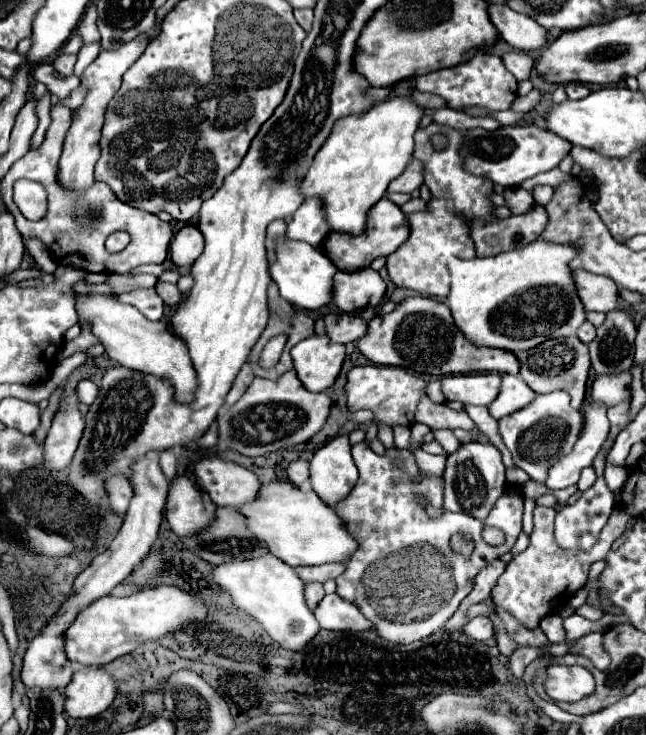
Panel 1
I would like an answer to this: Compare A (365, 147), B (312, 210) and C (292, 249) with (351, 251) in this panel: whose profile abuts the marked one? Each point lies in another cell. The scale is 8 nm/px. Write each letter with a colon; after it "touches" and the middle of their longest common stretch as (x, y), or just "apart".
A: touches (365, 221)
B: touches (324, 238)
C: touches (329, 258)

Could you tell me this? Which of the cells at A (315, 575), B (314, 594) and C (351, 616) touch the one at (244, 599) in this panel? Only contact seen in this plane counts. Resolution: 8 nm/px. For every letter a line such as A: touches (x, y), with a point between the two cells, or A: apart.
A: touches (298, 576)
B: touches (305, 599)
C: touches (316, 620)

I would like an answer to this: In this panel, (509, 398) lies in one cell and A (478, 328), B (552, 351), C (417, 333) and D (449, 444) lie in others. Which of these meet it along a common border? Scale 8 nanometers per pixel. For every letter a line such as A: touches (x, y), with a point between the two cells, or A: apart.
A: apart
B: touches (527, 385)
C: touches (510, 373)
D: apart

